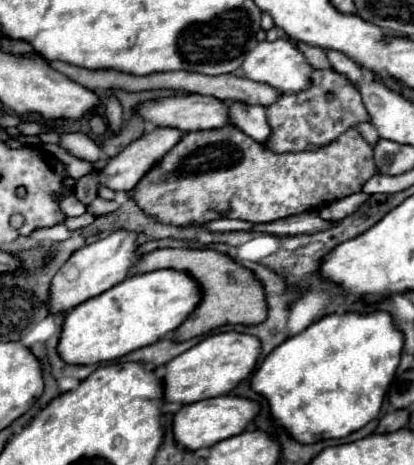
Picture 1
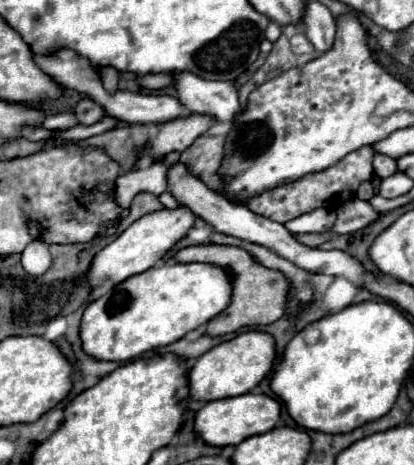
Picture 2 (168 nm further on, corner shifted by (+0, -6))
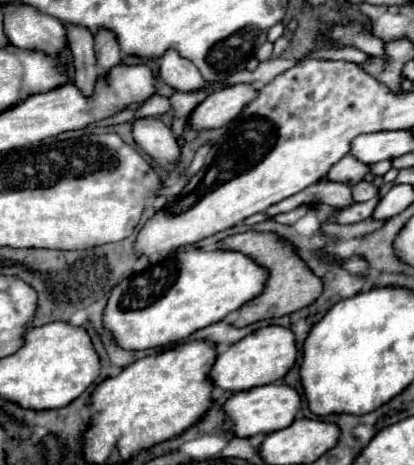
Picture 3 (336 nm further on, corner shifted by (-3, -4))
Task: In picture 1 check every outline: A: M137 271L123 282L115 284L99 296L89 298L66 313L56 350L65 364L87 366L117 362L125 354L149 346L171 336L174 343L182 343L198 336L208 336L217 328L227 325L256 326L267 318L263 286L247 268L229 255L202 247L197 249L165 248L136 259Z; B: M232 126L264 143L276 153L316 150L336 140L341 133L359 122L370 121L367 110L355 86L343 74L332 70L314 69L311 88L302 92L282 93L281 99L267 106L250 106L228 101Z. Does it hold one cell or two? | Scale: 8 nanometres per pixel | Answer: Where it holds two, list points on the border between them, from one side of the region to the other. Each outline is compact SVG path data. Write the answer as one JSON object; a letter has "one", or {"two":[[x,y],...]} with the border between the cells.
{"A":{"two":[[133,274],[172,268],[188,273],[198,285],[199,301],[173,330],[172,336]]},"B":{"two":[[266,109],[266,119],[270,125],[271,132],[264,143]]}}

